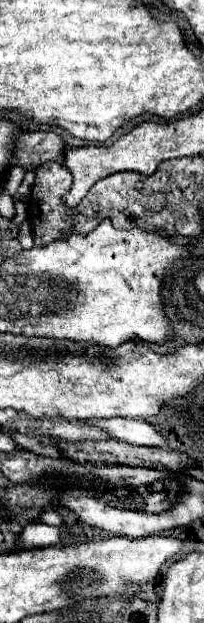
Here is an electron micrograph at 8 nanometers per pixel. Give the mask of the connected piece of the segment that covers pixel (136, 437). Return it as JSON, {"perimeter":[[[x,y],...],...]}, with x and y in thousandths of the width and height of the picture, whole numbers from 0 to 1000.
{"perimeter":[[[461,673],[422,676],[431,682],[471,682],[510,692],[529,692],[559,705],[618,708],[647,714],[706,714],[706,717],[804,717],[824,714],[824,705],[765,692],[755,682],[676,673]]]}

